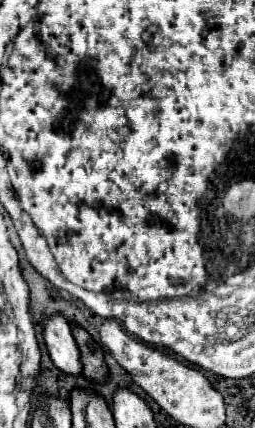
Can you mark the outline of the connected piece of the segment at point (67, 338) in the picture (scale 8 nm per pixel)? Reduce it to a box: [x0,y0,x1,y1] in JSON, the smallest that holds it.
[43,315,81,375]

